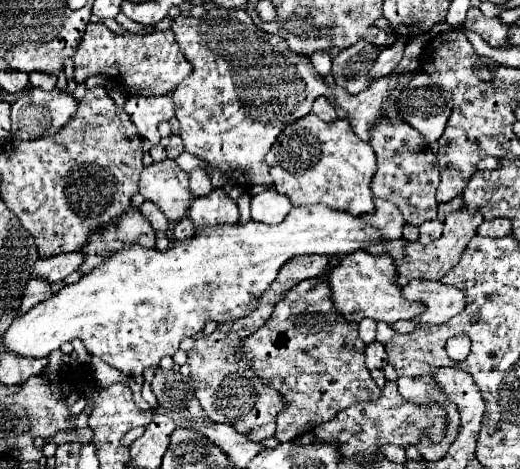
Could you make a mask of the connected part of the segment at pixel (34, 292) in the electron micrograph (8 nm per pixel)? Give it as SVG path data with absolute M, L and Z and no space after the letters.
M31 279L27 285L25 285L25 291L21 295L21 303L17 307L17 315L25 313L27 309L35 307L37 303L49 299L53 293L51 293L51 287L47 281L37 281L37 279Z

